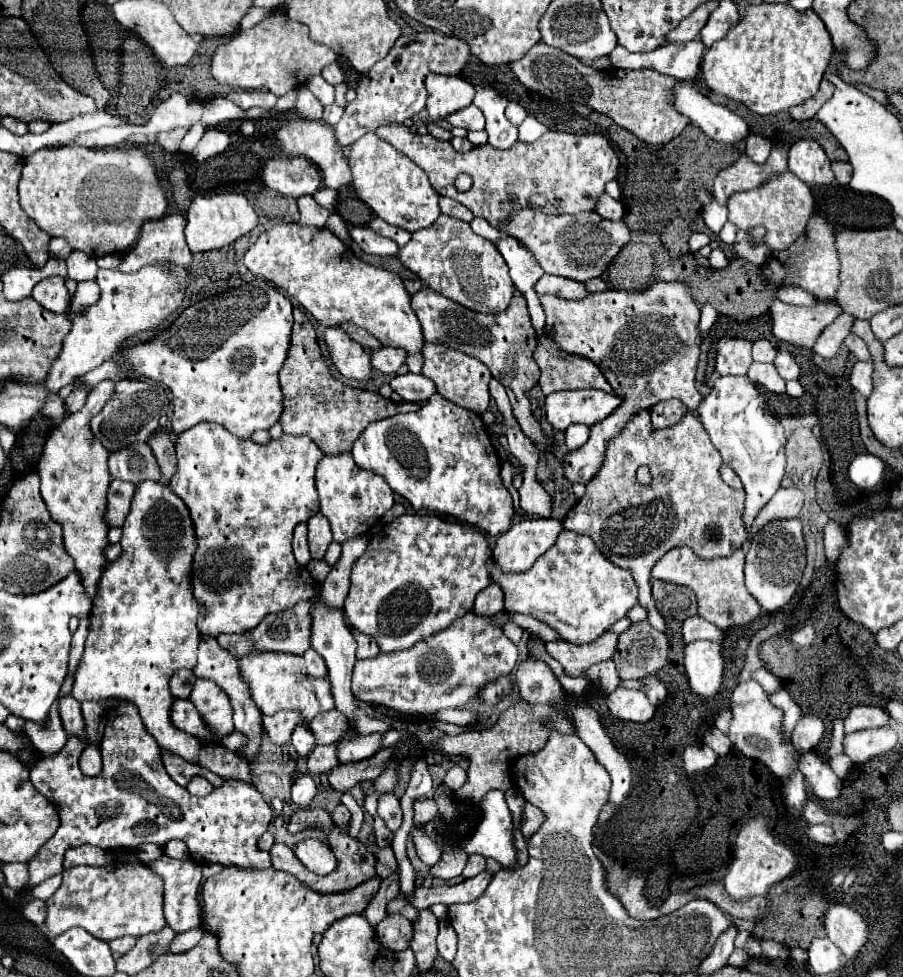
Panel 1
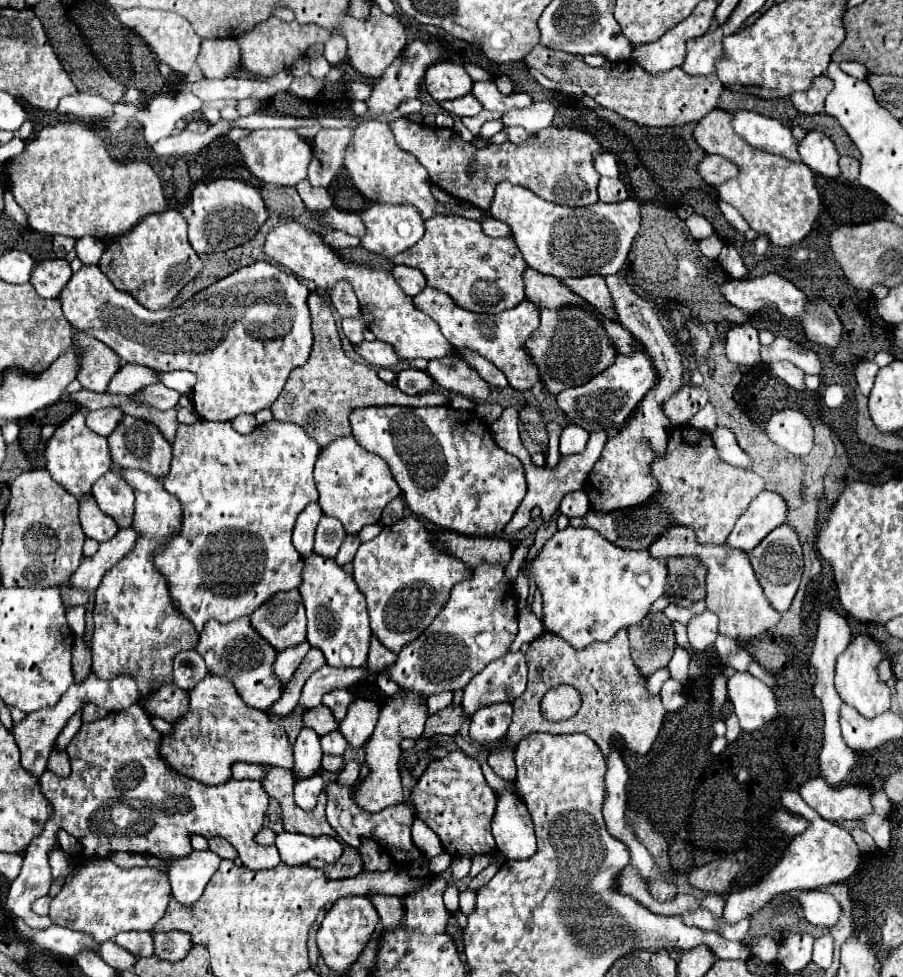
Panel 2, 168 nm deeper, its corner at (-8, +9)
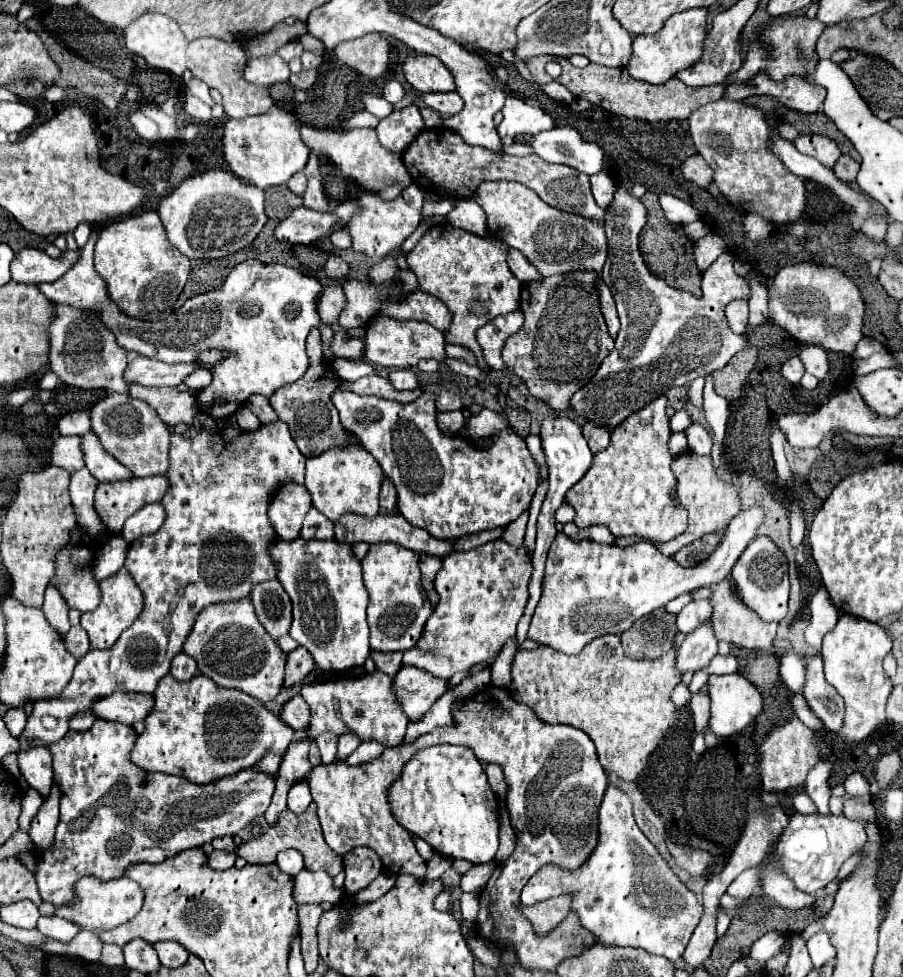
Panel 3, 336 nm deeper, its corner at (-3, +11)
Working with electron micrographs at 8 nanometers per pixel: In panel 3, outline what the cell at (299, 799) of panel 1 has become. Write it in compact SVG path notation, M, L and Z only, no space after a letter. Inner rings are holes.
M294 784L288 792L288 810L292 810L294 814L302 814L308 804L312 802L310 796L310 788L306 784Z

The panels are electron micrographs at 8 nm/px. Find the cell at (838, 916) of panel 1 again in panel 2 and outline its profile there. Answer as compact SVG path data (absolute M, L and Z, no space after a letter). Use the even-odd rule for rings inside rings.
M823 890L801 892L799 904L803 906L803 914L811 924L825 926L825 928L835 926L843 912L841 904L833 898L833 894L823 892Z

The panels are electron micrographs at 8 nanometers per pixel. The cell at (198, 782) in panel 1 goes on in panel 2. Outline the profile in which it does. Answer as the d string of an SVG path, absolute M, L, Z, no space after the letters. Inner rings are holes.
M207 674L189 696L187 716L173 724L173 734L165 736L161 744L161 756L177 772L203 784L223 784L231 778L229 770L235 762L294 769L293 752L285 730L271 722L265 712L249 708L227 678Z

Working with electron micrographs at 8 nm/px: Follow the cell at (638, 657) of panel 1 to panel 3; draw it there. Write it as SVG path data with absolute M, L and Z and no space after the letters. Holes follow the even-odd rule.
M654 610L622 634L622 646L634 660L660 658L672 648L676 632L676 616L666 610Z

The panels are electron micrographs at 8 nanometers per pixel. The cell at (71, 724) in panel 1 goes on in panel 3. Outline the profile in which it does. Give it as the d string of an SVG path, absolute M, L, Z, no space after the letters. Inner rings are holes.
M72 626L70 632L64 636L64 644L66 644L66 650L76 658L80 660L88 650L90 650L90 642L88 642L88 634L82 626Z

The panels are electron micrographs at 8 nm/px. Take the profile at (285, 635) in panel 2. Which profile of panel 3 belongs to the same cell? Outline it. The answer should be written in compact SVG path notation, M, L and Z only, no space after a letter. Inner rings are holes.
M266 580L250 592L250 598L256 608L256 616L264 630L276 640L282 634L288 634L292 606L286 590L278 580Z

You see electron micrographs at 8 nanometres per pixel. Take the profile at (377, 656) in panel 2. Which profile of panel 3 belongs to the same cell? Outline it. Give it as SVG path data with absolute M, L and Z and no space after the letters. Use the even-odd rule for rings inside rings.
M372 652L370 656L374 658L376 668L382 670L382 672L386 672L388 676L396 676L398 670L402 668L402 652L388 652L388 654L384 654L384 652Z

